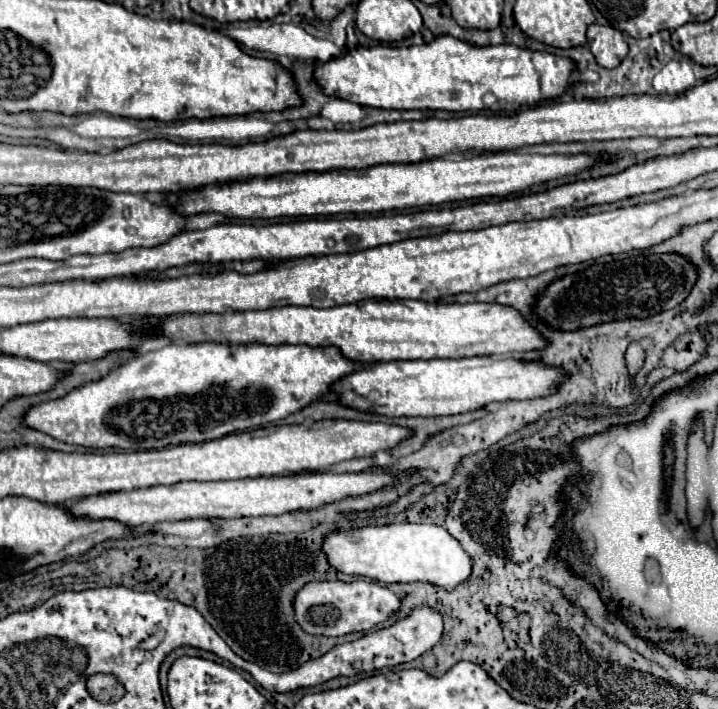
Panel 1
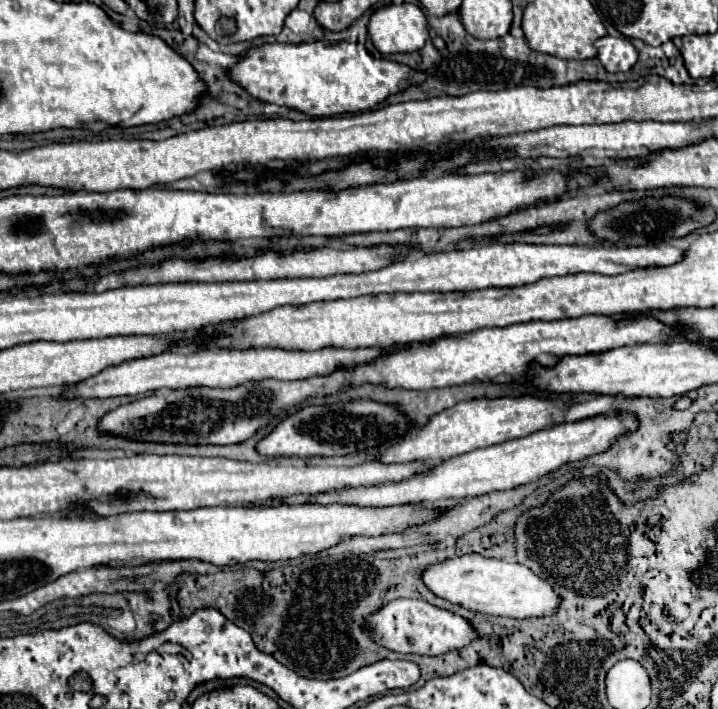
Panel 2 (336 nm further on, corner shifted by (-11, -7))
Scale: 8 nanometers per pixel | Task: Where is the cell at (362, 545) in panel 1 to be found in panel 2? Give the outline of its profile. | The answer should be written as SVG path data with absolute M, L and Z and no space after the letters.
M465 554L441 564L433 564L423 572L423 580L433 594L449 602L461 604L463 608L495 616L519 620L543 618L553 616L561 606L561 596L553 590L553 586L547 580L533 574L527 566L519 562L485 558L481 554Z

